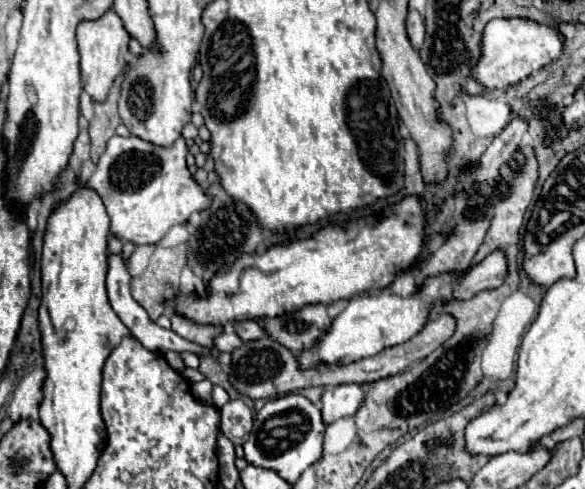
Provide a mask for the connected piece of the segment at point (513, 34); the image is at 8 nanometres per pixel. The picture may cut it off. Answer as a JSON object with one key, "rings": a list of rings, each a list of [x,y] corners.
{"rings":[[[493,19],[485,27],[483,45],[481,45],[481,61],[477,69],[473,69],[475,81],[483,85],[487,91],[507,89],[517,81],[529,77],[535,69],[549,65],[563,53],[563,41],[557,29],[549,29],[545,25],[537,25],[535,21],[521,19]]]}

